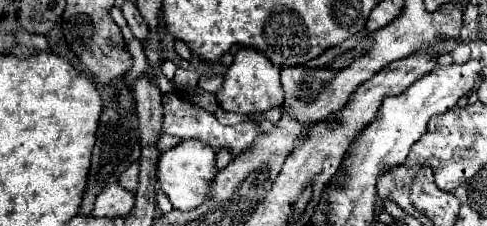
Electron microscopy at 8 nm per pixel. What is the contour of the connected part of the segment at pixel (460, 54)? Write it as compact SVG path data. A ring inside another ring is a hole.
M458 43L455 50L452 53L452 57L455 63L463 64L469 60L471 56L470 47L465 43Z

